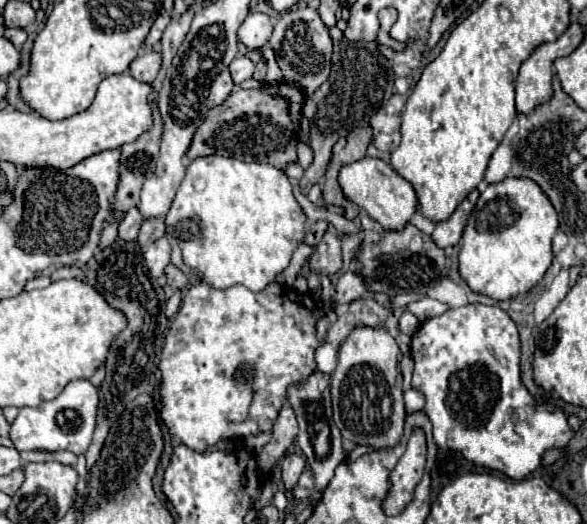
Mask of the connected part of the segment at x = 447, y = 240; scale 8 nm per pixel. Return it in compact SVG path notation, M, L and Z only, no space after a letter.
M473 190L473 192L455 208L455 212L451 214L449 220L439 222L439 224L435 226L435 232L431 234L431 238L433 238L433 242L435 242L439 248L455 246L455 244L461 240L461 234L463 234L463 230L465 230L465 222L467 222L467 218L469 218L469 214L471 214L471 210L473 210L477 198L479 198L479 190Z

